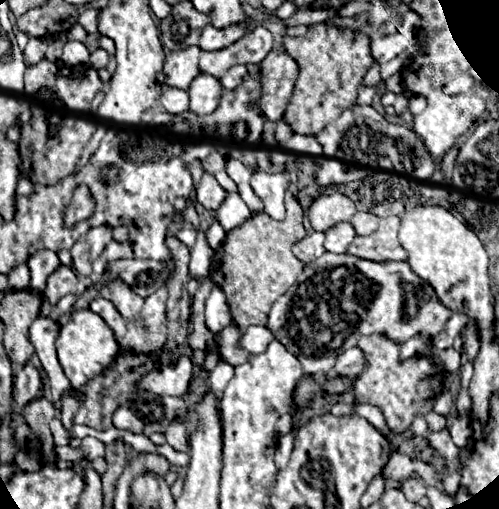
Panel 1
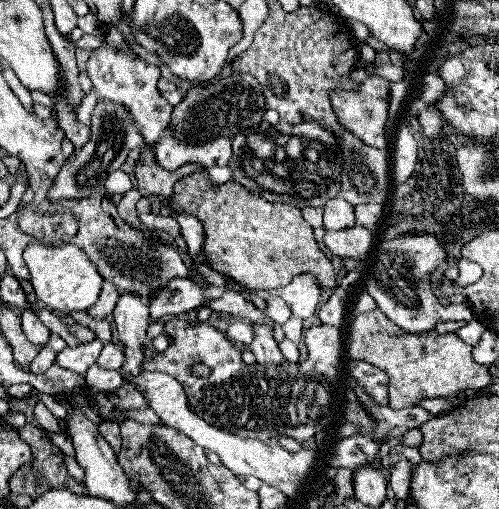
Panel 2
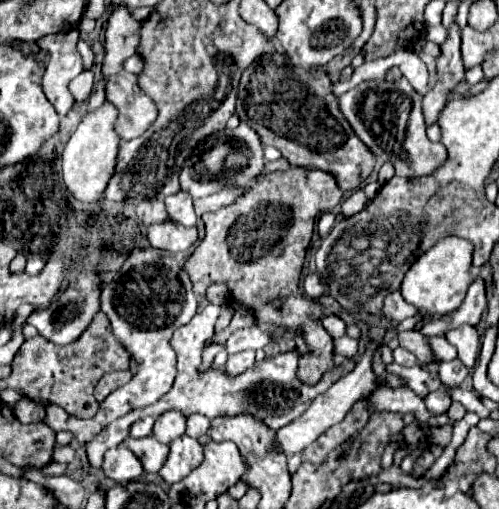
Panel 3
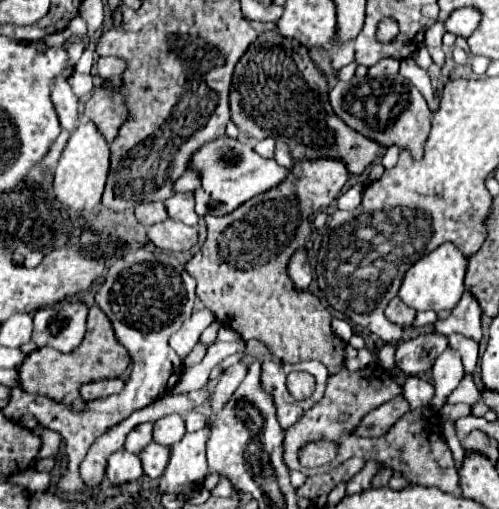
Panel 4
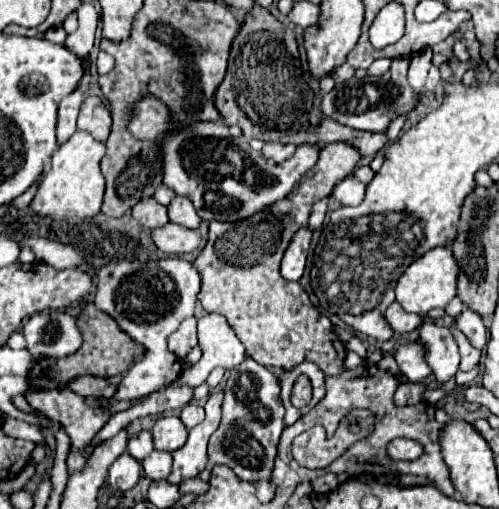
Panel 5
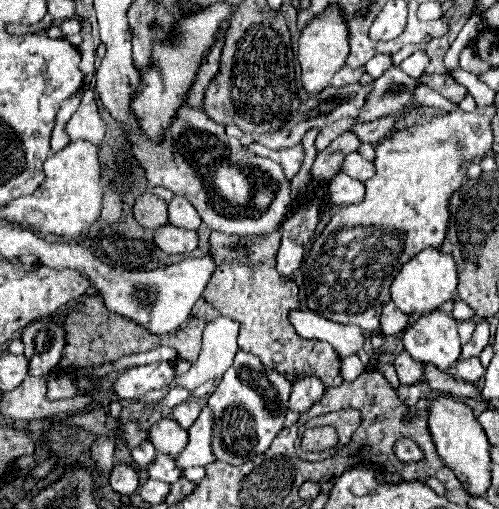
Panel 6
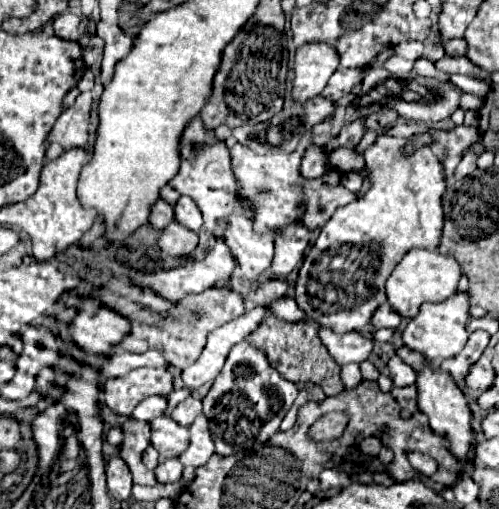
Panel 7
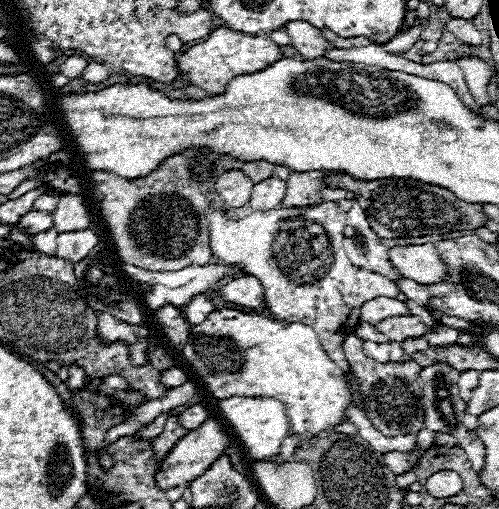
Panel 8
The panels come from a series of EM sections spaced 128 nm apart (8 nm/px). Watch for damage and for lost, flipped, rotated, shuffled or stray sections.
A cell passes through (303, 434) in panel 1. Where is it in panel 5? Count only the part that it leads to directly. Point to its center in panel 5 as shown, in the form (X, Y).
(305, 14)

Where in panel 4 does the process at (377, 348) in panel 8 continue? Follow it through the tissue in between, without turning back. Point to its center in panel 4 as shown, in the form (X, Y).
(407, 213)

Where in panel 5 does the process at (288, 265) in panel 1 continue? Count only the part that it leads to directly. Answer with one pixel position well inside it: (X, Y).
(240, 269)

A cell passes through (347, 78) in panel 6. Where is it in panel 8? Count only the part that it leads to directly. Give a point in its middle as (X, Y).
(419, 295)

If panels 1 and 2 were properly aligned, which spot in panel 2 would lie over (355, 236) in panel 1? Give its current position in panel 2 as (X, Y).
(354, 204)

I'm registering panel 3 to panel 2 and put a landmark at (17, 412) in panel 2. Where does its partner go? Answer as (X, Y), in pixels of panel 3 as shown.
(488, 410)

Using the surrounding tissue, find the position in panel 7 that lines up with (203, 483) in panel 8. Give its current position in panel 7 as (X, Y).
(462, 382)

